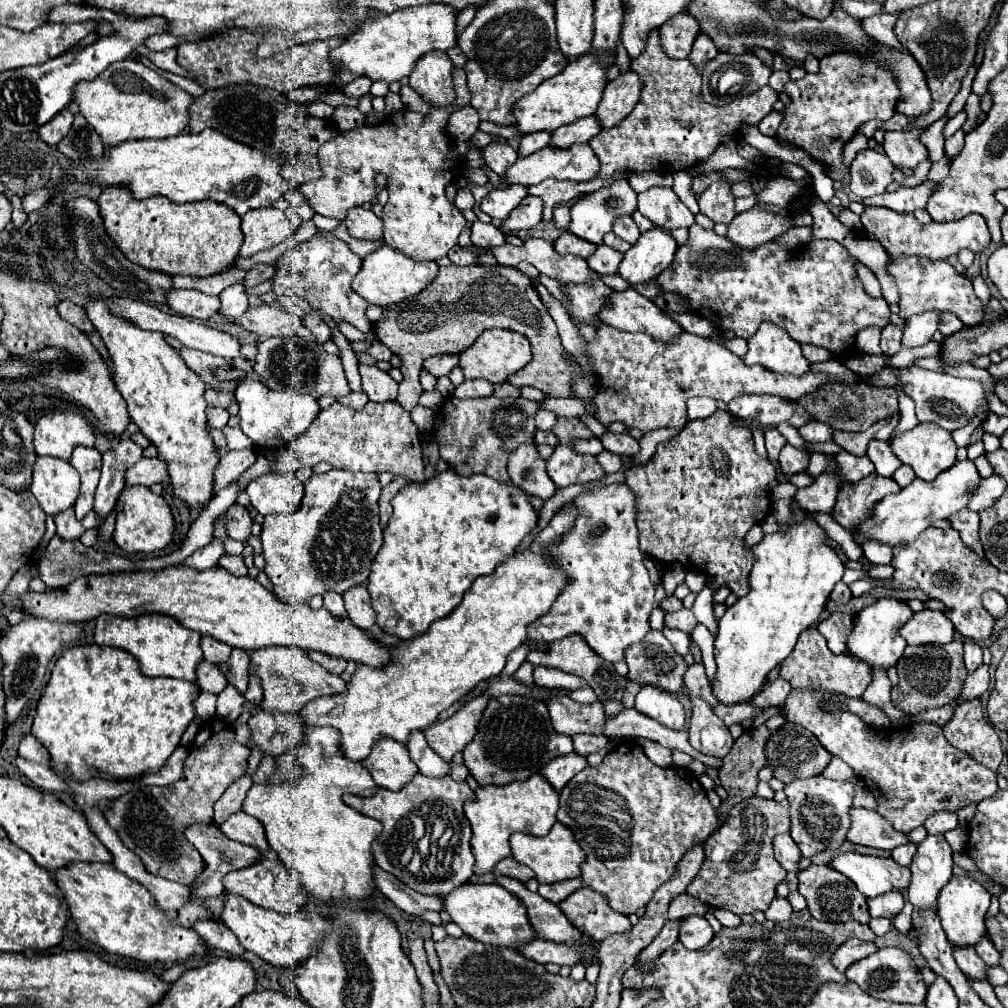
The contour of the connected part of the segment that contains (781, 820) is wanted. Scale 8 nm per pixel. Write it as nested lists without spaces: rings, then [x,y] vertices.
[[[758,796],[742,800],[728,812],[722,828],[706,840],[706,860],[686,894],[734,914],[766,910],[776,896],[776,886],[786,878],[786,870],[776,862],[772,850],[772,838],[780,832],[790,832],[788,800],[774,802]]]

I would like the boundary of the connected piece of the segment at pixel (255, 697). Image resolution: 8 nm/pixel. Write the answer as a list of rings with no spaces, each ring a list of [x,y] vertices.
[[[250,676],[250,684],[248,684],[248,690],[246,690],[244,698],[246,698],[248,702],[260,702],[260,700],[262,700],[260,682],[256,682],[256,678],[252,678],[252,676]]]

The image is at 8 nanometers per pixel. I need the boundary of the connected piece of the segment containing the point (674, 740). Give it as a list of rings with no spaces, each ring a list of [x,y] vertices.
[[[634,708],[622,710],[616,716],[608,716],[608,722],[604,724],[604,734],[606,736],[634,736],[634,738],[656,740],[656,742],[660,742],[666,748],[678,748],[678,750],[690,754],[692,758],[704,762],[706,766],[714,766],[714,768],[720,768],[722,766],[722,760],[720,758],[704,756],[698,750],[694,750],[688,744],[688,734],[686,732],[668,730],[662,724],[658,724],[656,720],[640,714]]]

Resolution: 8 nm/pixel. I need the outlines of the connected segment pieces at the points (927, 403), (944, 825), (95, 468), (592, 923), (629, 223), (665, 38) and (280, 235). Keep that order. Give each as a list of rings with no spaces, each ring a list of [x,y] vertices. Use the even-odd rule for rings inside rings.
[[[910,366],[910,368],[902,368],[900,370],[900,378],[896,378],[896,374],[888,368],[882,368],[878,374],[872,376],[874,384],[880,388],[894,388],[896,382],[902,382],[902,388],[906,390],[908,396],[912,396],[912,400],[916,402],[916,416],[918,422],[934,422],[938,426],[942,426],[948,432],[954,432],[958,428],[964,428],[978,412],[984,412],[982,422],[992,414],[990,406],[988,406],[988,394],[982,382],[978,380],[968,380],[968,378],[954,378],[948,374],[938,374],[938,372],[930,372],[918,366]]]
[[[942,810],[942,812],[932,814],[932,816],[924,822],[924,826],[926,826],[928,834],[944,834],[944,832],[948,832],[948,830],[952,830],[952,828],[958,826],[958,816],[956,816],[954,812]]]
[[[76,446],[76,450],[72,452],[70,464],[80,472],[82,476],[82,484],[80,484],[80,496],[74,504],[76,510],[76,518],[82,520],[94,506],[94,492],[98,486],[98,478],[100,478],[100,464],[102,464],[102,456],[96,448],[88,448],[88,446]]]
[[[588,886],[576,890],[576,894],[570,894],[558,906],[576,928],[598,942],[616,932],[626,932],[632,928],[626,914],[612,910],[612,906],[608,906],[608,898],[604,898],[604,894],[596,894],[596,890],[588,890]]]
[[[620,216],[614,222],[614,228],[612,230],[616,232],[616,236],[620,236],[622,240],[626,240],[630,244],[634,244],[638,240],[638,236],[640,236],[640,230],[638,230],[638,226],[634,224],[634,220],[630,216]]]
[[[680,12],[680,14],[672,16],[660,28],[664,52],[670,58],[678,58],[678,60],[688,58],[688,54],[692,50],[692,42],[696,40],[698,32],[700,32],[700,22],[692,14]]]
[[[258,208],[242,216],[242,232],[244,244],[240,256],[246,258],[284,242],[294,232],[294,226],[288,222],[284,212],[276,208]]]

